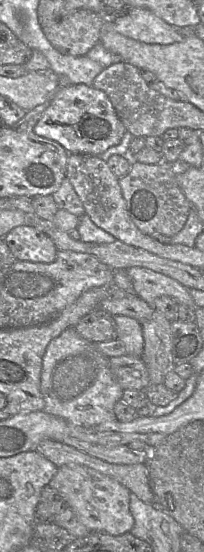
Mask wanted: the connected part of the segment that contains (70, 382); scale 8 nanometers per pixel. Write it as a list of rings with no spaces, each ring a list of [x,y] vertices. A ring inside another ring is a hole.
[[[75,327],[67,328],[50,341],[43,356],[40,378],[45,400],[43,411],[83,427],[117,420],[114,406],[122,399],[124,390],[110,369],[109,357],[98,351],[95,344],[81,337]]]

